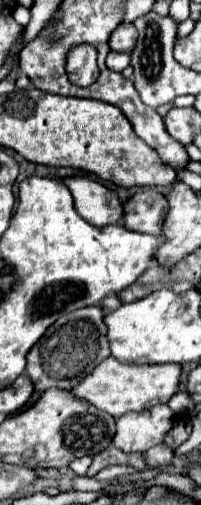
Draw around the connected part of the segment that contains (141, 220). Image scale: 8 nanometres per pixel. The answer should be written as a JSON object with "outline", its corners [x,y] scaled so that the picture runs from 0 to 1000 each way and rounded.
{"outline":[[[721,376],[612,400],[612,444],[622,451],[711,463],[801,463],[821,424],[841,420],[831,392],[781,376]]]}

